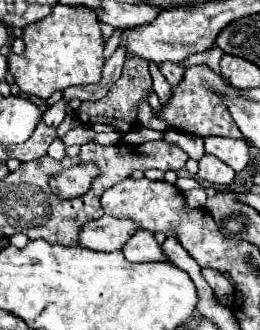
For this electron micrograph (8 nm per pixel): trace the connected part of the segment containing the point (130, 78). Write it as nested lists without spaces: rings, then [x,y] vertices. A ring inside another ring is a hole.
[[[127,57],[123,73],[113,85],[113,89],[109,89],[109,93],[101,101],[83,101],[81,107],[77,109],[77,115],[85,125],[109,123],[119,131],[129,131],[131,127],[137,125],[137,101],[141,97],[147,97],[149,87],[151,87],[151,75],[147,69],[147,61],[141,61],[141,57]]]

